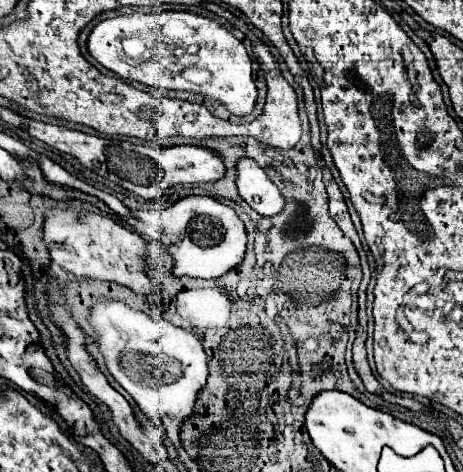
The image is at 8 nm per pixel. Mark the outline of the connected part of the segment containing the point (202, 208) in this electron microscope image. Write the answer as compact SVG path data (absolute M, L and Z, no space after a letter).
M186 196L166 210L146 210L134 212L134 218L142 222L144 234L150 234L152 240L160 240L172 252L176 250L176 262L180 264L180 276L216 280L226 272L238 268L246 254L246 228L238 214L220 204L210 196Z

